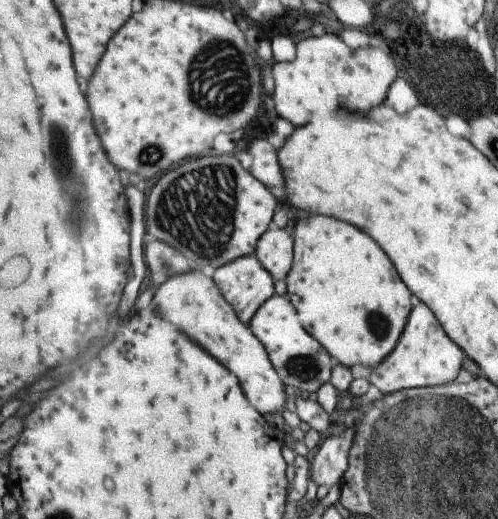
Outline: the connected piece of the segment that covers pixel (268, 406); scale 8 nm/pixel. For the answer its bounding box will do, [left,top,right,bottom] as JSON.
[153,268,292,415]

